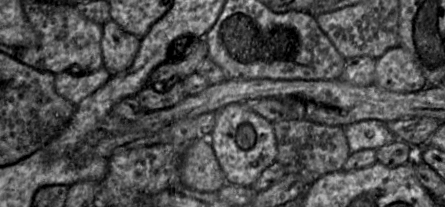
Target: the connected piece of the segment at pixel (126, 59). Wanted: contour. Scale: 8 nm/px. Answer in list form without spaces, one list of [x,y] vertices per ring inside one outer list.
[[[112,19],[102,25],[103,66],[112,75],[128,69],[140,48],[141,38],[124,31]]]

